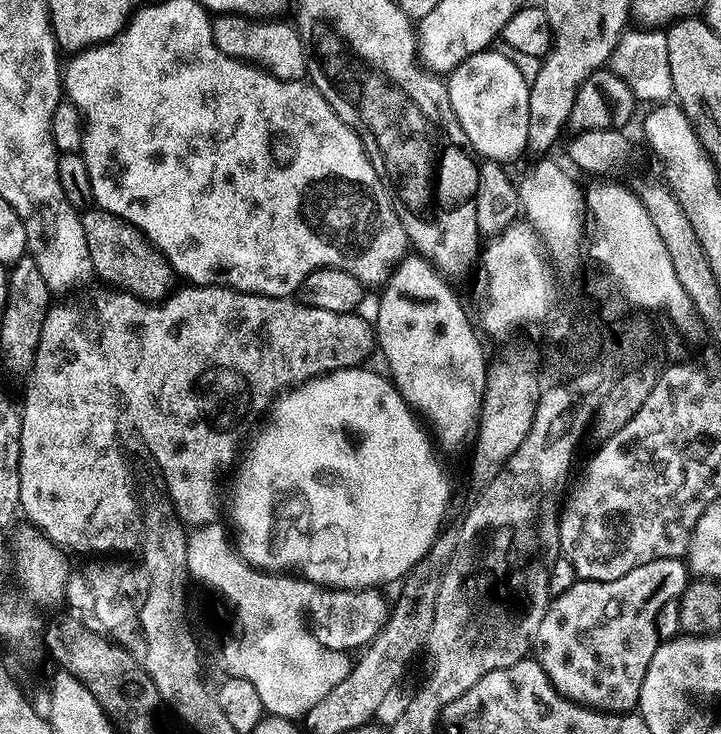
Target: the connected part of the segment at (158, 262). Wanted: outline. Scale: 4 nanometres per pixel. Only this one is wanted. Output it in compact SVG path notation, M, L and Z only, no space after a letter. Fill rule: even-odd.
M95 206L89 207L83 213L82 219L86 230L86 246L90 246L90 262L92 263L93 273L98 280L100 278L112 285L110 287L113 289L128 292L132 296L136 296L148 303L159 303L171 293L172 286L170 284L172 280L174 281L172 265L148 241L148 237L144 233L140 232L130 222L126 222L109 212L104 212L101 208Z

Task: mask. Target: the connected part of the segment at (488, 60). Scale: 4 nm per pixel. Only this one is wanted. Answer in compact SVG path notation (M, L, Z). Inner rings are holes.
M485 50L474 54L470 58L466 58L460 63L458 67L454 69L453 72L447 73L446 83L448 85L448 93L450 94L450 106L454 106L454 114L458 118L458 122L462 126L462 130L466 134L471 151L473 153L479 154L484 160L494 160L497 162L509 162L516 155L521 155L525 151L520 144L520 80L522 79L522 74L518 74L518 66L514 66L514 62L510 62L510 58L506 58L502 55L499 50Z

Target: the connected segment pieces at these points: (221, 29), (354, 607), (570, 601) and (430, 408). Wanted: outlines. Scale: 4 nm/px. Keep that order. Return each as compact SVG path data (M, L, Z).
M220 14L212 20L214 42L222 54L255 64L279 80L304 80L308 71L308 59L300 33L291 23L280 23L274 18L249 18L235 14Z
M321 587L312 596L310 605L310 624L314 629L316 636L326 647L335 652L345 654L351 653L351 648L363 649L365 646L372 643L372 640L383 630L388 623L390 606L388 600L383 596L379 587L375 588L326 588Z
M680 558L646 562L646 566L638 566L630 570L630 574L622 574L622 578L610 582L577 579L574 586L551 597L551 607L538 627L535 659L540 661L552 685L566 699L598 712L631 713L639 705L646 670L650 670L650 662L662 643L656 625L662 606L682 595L689 582L690 569Z
M418 254L406 256L392 273L391 279L383 285L381 292L384 293L380 296L380 305L376 308L376 316L374 315L374 334L378 339L378 352L380 348L388 363L387 375L404 401L427 425L441 449L444 447L448 452L456 452L467 444L468 448L476 435L489 361L486 356L484 358L484 348L476 337L477 329L473 318L471 320L468 317L463 302L448 284L451 283L432 267L431 260Z

